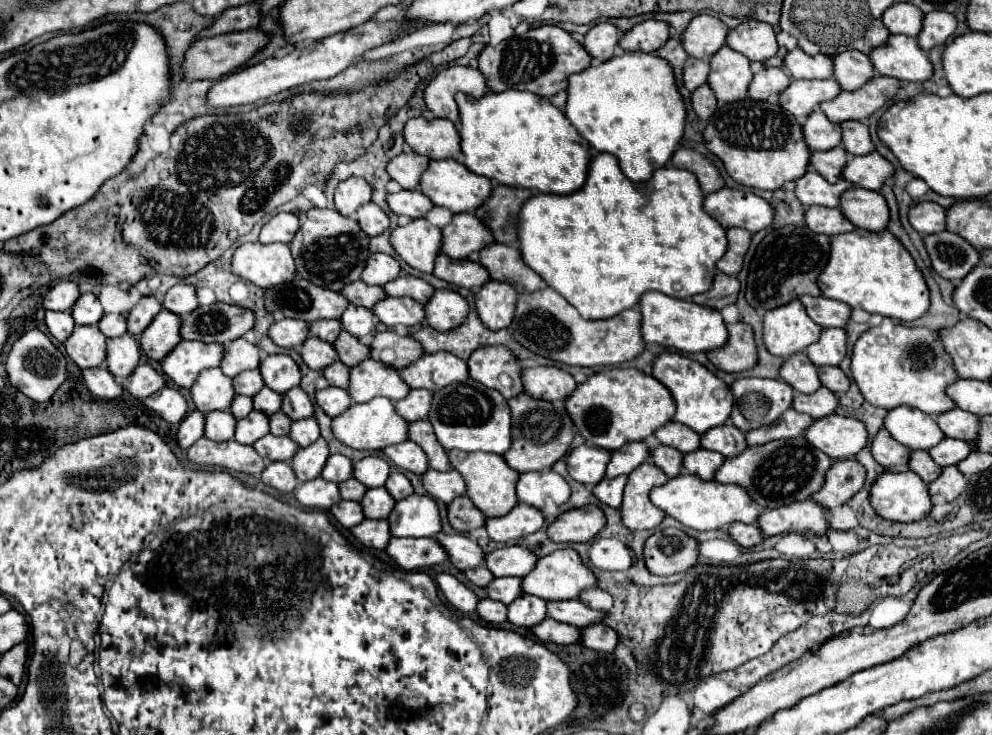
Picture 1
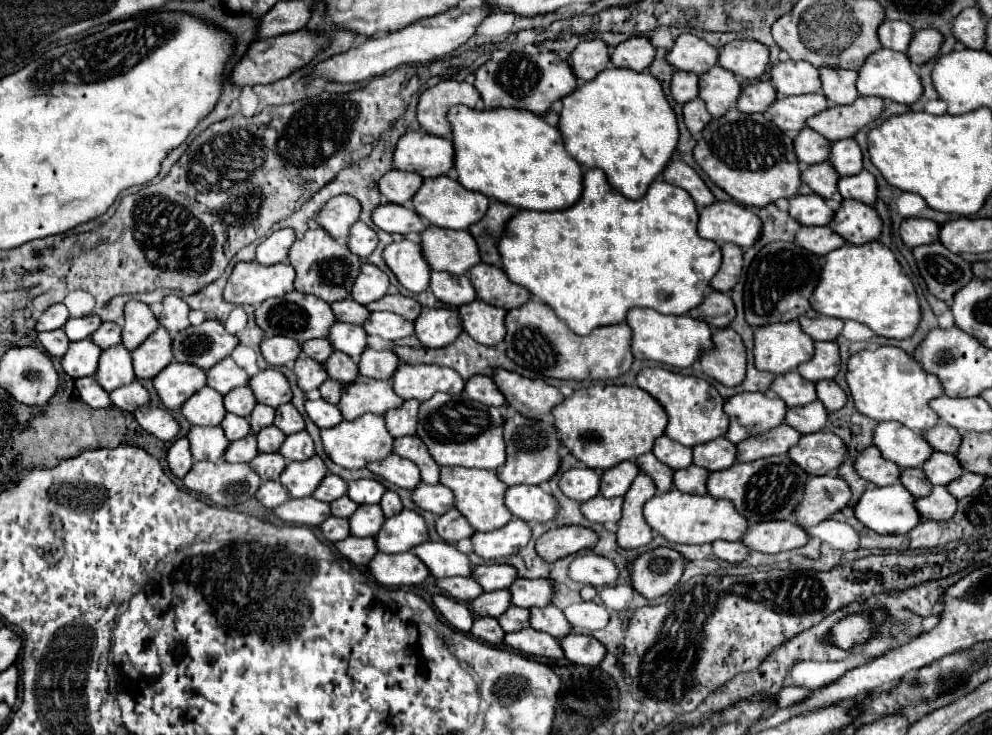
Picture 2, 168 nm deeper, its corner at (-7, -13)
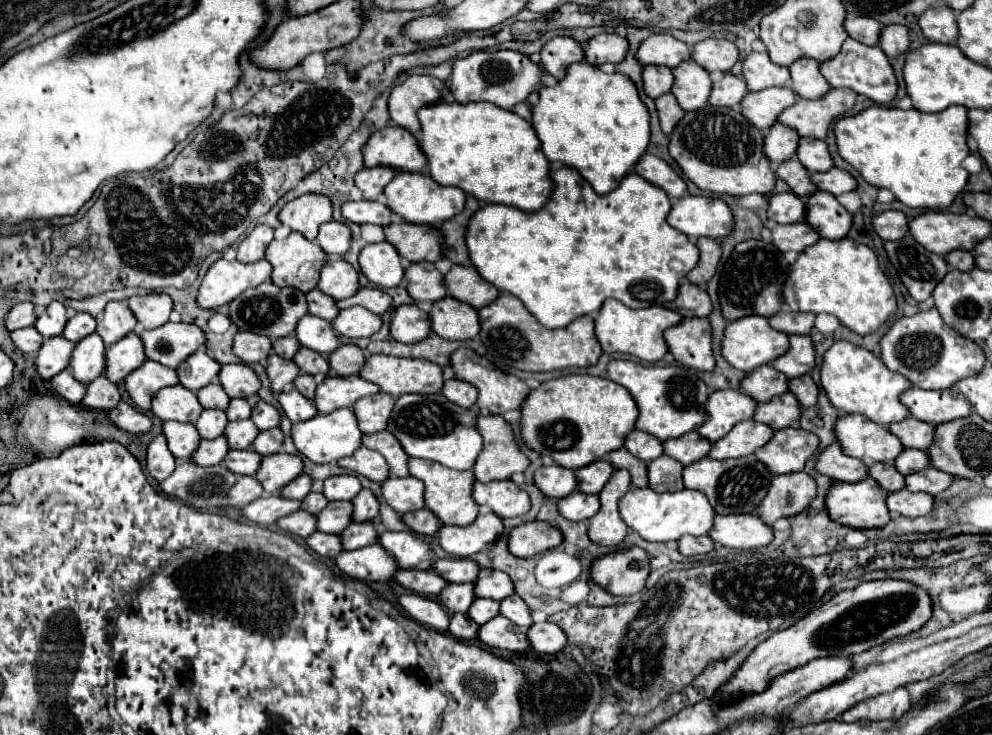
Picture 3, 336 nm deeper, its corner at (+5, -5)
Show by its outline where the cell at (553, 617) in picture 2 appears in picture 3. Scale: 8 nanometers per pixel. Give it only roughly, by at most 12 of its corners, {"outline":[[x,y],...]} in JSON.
{"outline":[[518,594],[500,602],[500,614],[526,630],[532,624],[530,608]]}

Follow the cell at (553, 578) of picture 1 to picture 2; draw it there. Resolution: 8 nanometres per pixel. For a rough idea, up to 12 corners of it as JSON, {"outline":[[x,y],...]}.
{"outline":[[518,578],[512,604],[538,608],[556,594],[548,578]]}

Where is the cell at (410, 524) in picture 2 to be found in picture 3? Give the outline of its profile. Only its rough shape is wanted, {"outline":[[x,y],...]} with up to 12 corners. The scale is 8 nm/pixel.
{"outline":[[372,522],[350,524],[342,530],[342,550],[374,544],[378,532]]}

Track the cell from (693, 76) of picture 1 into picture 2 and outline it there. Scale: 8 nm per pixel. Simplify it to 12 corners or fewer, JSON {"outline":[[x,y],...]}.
{"outline":[[676,72],[672,96],[680,104],[698,98],[698,76]]}

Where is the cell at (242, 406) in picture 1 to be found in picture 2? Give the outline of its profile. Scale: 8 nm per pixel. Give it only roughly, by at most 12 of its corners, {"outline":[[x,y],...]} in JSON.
{"outline":[[226,414],[220,424],[228,440],[250,434],[250,422],[242,416]]}

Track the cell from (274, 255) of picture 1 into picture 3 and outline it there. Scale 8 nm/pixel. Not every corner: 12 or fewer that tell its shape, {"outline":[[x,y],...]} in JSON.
{"outline":[[216,260],[196,304],[216,310],[250,286],[270,280],[266,260]]}

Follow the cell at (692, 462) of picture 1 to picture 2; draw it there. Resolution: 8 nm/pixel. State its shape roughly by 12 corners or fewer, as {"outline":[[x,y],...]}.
{"outline":[[690,466],[674,472],[674,486],[688,494],[706,494],[708,470]]}

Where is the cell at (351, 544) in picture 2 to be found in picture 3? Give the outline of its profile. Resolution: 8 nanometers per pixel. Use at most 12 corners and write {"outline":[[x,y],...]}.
{"outline":[[314,532],[306,544],[324,558],[342,552],[340,536]]}

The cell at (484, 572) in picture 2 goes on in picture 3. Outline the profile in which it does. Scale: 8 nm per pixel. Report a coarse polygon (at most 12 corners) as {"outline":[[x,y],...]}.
{"outline":[[442,558],[432,570],[446,582],[474,582],[480,566]]}

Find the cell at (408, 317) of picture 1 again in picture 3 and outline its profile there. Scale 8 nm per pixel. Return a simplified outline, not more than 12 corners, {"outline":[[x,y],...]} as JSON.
{"outline":[[362,306],[340,310],[336,334],[368,338],[382,326],[380,316]]}

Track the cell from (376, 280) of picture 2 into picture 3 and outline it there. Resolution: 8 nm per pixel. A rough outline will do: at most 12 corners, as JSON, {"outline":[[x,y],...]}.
{"outline":[[328,256],[318,290],[334,300],[358,290],[358,272]]}

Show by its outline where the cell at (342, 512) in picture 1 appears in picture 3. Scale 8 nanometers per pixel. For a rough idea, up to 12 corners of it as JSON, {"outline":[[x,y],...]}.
{"outline":[[298,510],[278,520],[288,534],[308,538],[316,532],[316,516]]}

